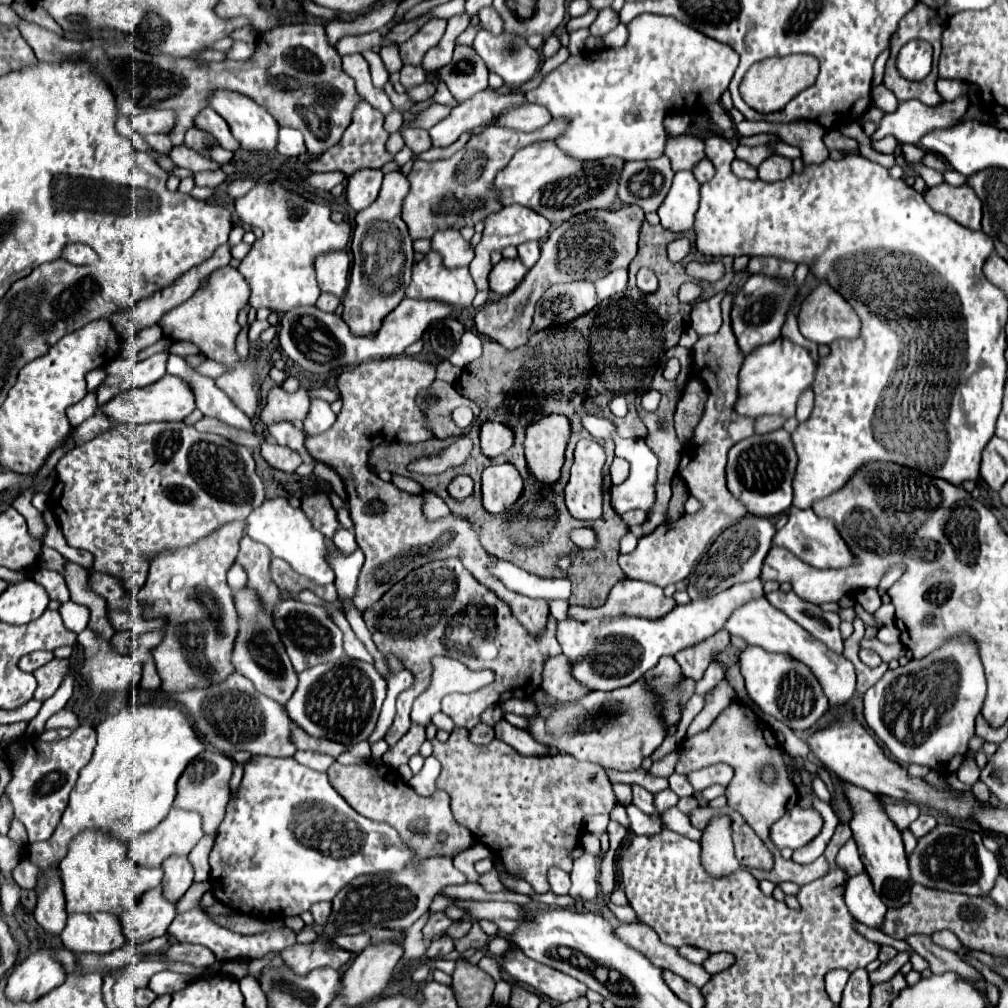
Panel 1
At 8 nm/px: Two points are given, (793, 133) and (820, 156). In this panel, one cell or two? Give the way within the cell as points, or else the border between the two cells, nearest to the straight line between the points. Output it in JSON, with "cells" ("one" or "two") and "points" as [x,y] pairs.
{"cells":"one","points":[[812,138]]}

